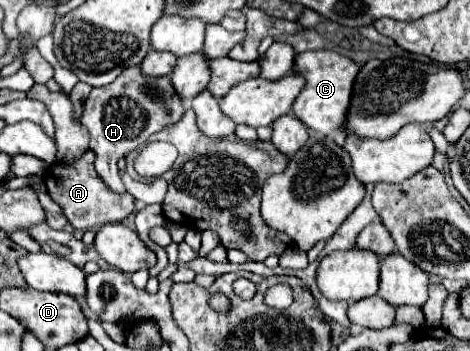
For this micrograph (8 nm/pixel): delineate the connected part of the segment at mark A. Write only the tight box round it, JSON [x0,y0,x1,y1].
[43,150,135,230]

